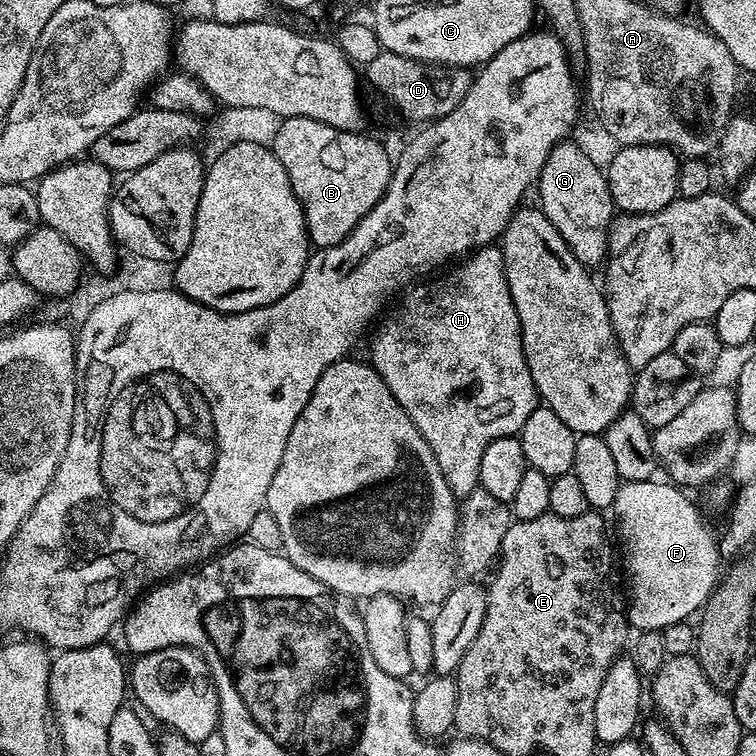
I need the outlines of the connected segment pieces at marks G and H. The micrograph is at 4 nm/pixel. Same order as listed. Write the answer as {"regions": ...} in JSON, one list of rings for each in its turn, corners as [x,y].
{"regions":[[[[572,143],[558,144],[550,150],[550,154],[546,158],[546,166],[542,166],[540,171],[538,207],[541,212],[546,214],[546,218],[550,218],[550,222],[554,222],[554,230],[558,230],[558,234],[562,234],[562,238],[566,242],[566,246],[570,246],[574,258],[578,258],[578,262],[582,262],[585,268],[592,270],[595,269],[595,264],[600,266],[605,263],[608,254],[608,230],[612,227],[614,219],[614,205],[608,189],[605,169],[601,165],[599,168],[578,145]]],[[[499,247],[478,248],[467,258],[461,259],[459,263],[452,267],[440,274],[445,274],[445,276],[437,275],[435,278],[425,279],[423,282],[409,287],[403,293],[403,296],[405,295],[404,301],[392,313],[389,311],[375,325],[375,328],[377,327],[376,333],[374,333],[375,328],[371,333],[371,336],[373,336],[370,363],[372,369],[382,378],[382,382],[386,382],[390,394],[394,394],[394,398],[402,406],[402,410],[406,410],[410,422],[414,422],[414,426],[418,426],[418,430],[422,434],[422,438],[426,438],[430,450],[434,450],[434,458],[438,458],[438,466],[442,470],[450,490],[458,498],[463,498],[471,494],[479,485],[480,475],[478,474],[478,466],[482,466],[482,453],[486,451],[486,446],[490,446],[490,442],[494,442],[494,438],[506,438],[507,436],[519,434],[526,422],[526,418],[530,418],[532,411],[538,407],[538,397],[536,395],[536,387],[534,386],[534,378],[530,378],[530,366],[526,362],[526,354],[522,346],[518,310],[514,306],[514,298],[510,298],[510,286],[506,282],[506,270],[504,269],[504,255],[500,253]]]]}

